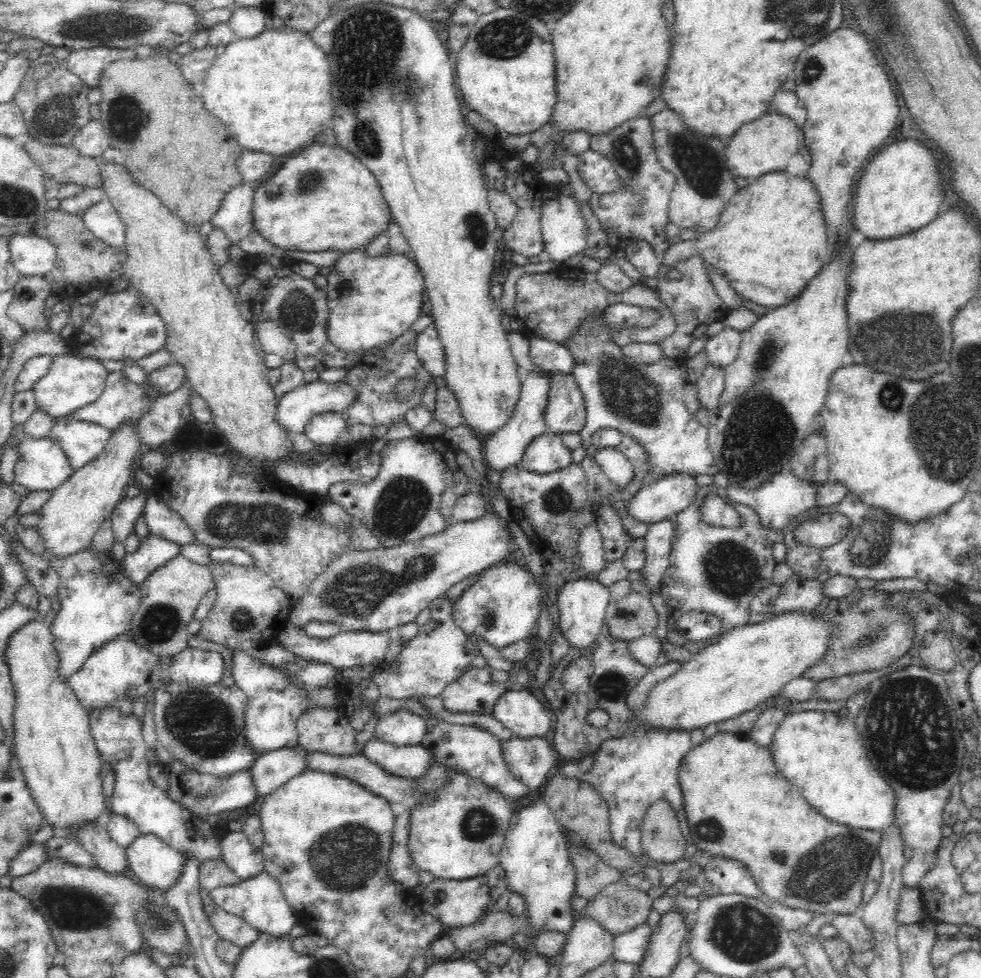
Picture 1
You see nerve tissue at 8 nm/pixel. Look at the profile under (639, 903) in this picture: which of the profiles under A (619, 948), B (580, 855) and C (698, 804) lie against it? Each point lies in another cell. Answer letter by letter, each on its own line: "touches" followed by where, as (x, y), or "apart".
A: touches (630, 928)
B: touches (605, 886)
C: apart

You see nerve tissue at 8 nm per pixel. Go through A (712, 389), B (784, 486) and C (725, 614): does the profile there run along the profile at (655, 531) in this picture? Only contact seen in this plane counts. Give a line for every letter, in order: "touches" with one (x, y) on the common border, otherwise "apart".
A: apart
B: apart
C: touches (670, 554)

